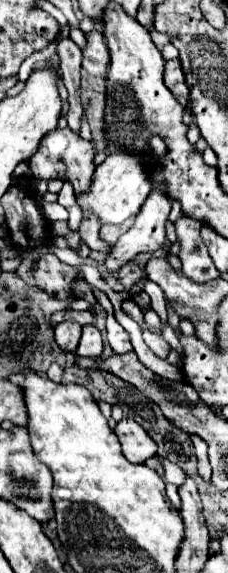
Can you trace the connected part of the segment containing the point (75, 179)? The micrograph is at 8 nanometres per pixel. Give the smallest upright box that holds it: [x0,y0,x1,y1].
[32,127,96,195]

